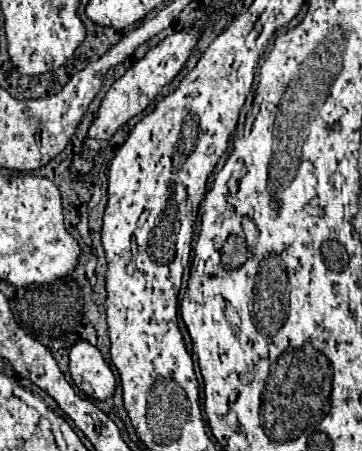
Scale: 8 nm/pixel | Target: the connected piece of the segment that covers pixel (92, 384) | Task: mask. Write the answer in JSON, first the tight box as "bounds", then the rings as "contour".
{"bounds":[70,341,116,401],"contour":[[[78,341],[70,349],[70,373],[74,385],[88,397],[104,401],[114,395],[116,379],[102,353],[88,341]]]}

